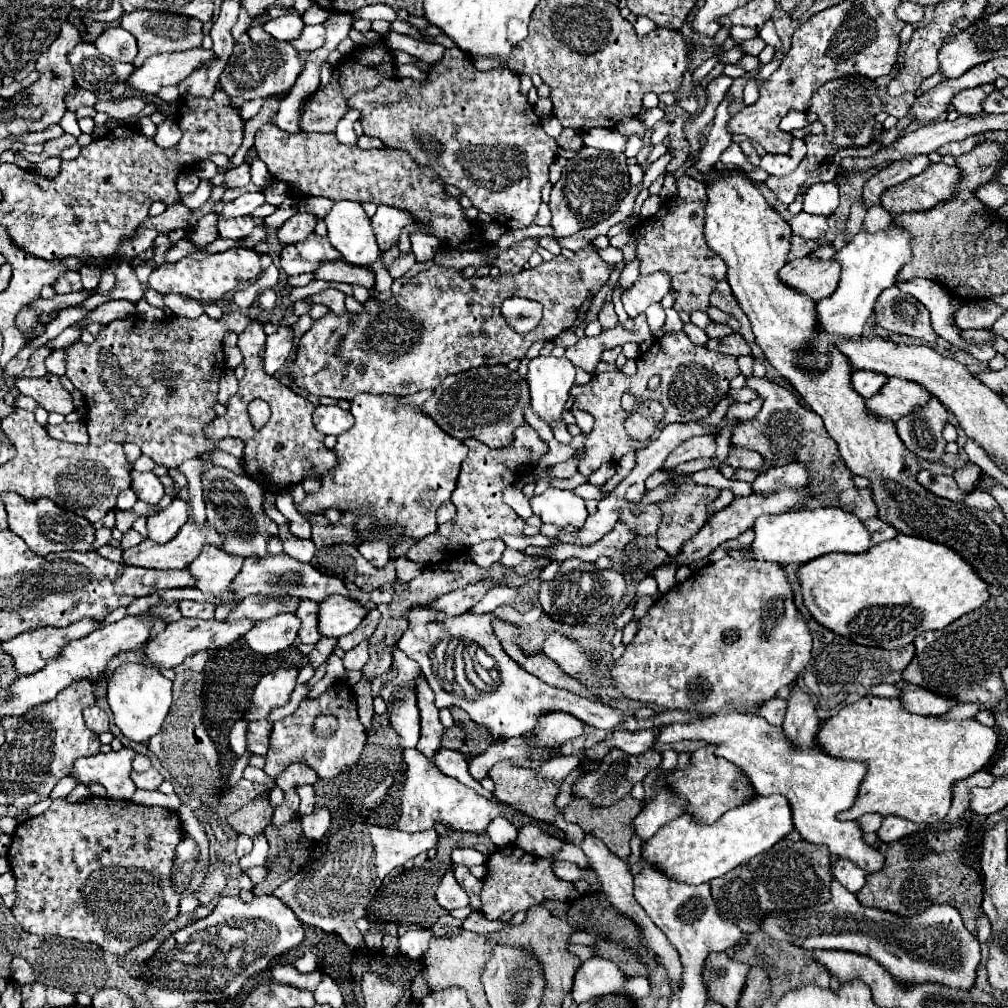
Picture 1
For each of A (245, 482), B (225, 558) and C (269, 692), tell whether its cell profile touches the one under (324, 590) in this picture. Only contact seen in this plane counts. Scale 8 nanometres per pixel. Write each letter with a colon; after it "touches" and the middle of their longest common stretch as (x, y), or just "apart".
A: touches (255, 555)
B: touches (233, 579)
C: apart

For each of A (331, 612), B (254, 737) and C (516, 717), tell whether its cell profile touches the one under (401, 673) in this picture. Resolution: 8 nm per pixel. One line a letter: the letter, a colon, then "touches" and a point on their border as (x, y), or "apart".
A: apart
B: apart
C: touches (411, 658)

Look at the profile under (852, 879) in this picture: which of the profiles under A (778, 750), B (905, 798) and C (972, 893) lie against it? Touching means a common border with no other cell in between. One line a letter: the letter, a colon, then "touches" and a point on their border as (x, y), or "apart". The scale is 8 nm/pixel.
A: touches (856, 863)
B: apart
C: touches (863, 884)

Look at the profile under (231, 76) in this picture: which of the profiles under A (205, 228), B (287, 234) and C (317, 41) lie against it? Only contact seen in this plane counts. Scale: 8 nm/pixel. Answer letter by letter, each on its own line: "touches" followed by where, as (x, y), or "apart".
A: apart
B: apart
C: touches (294, 48)

